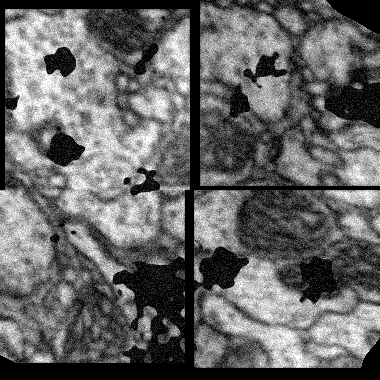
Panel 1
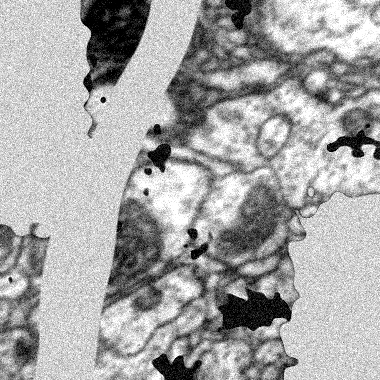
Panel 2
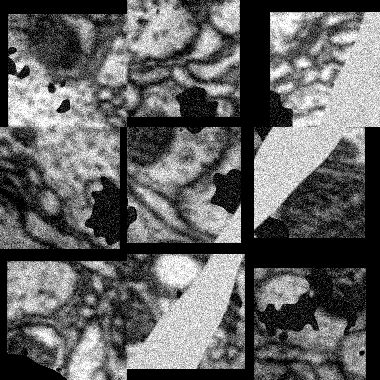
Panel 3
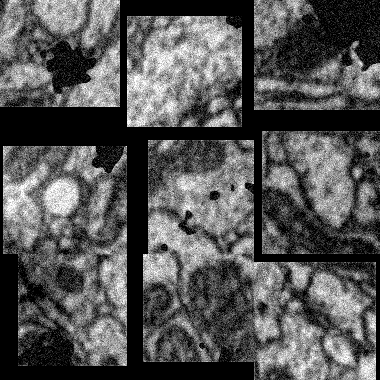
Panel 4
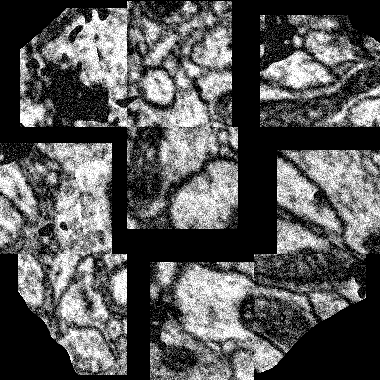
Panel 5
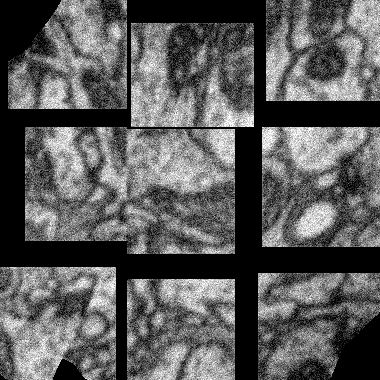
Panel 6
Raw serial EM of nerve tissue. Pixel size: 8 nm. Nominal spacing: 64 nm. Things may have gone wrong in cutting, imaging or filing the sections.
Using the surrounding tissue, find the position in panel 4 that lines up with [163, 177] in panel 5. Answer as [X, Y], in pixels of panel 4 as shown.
[160, 203]

